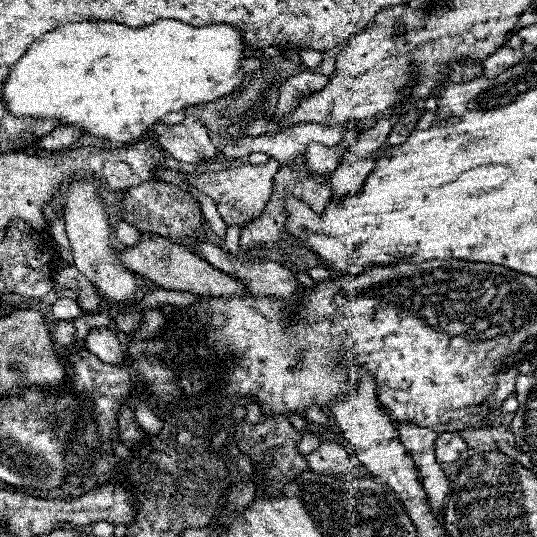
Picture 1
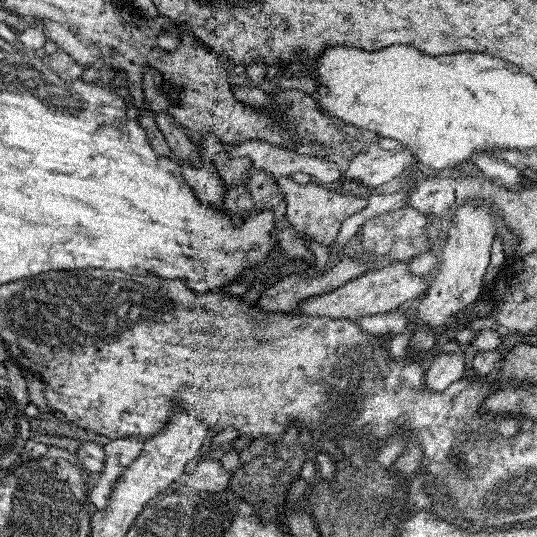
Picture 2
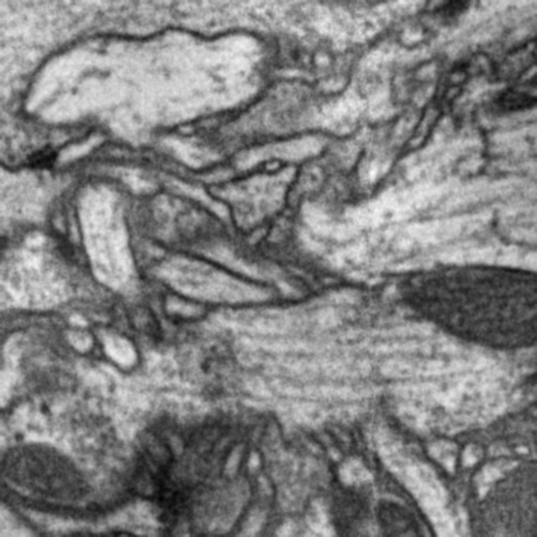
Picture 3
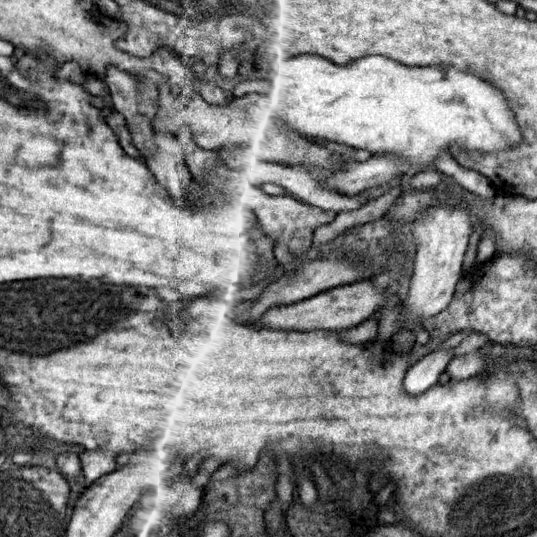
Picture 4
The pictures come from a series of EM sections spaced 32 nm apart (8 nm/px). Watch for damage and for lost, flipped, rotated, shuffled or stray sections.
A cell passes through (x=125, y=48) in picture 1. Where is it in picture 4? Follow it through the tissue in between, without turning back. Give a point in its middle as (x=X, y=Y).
(x=375, y=105)

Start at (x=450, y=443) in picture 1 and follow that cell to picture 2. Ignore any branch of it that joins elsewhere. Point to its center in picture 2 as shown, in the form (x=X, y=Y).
(x=90, y=455)

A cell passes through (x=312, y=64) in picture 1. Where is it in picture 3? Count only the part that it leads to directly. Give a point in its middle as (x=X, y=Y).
(x=322, y=60)

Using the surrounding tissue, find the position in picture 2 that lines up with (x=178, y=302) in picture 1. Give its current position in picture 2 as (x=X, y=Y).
(x=372, y=327)

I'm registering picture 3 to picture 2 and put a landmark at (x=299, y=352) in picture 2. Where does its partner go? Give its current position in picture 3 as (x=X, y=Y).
(x=267, y=341)

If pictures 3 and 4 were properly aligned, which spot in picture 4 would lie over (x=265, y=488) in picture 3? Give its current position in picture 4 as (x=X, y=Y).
(x=273, y=512)

